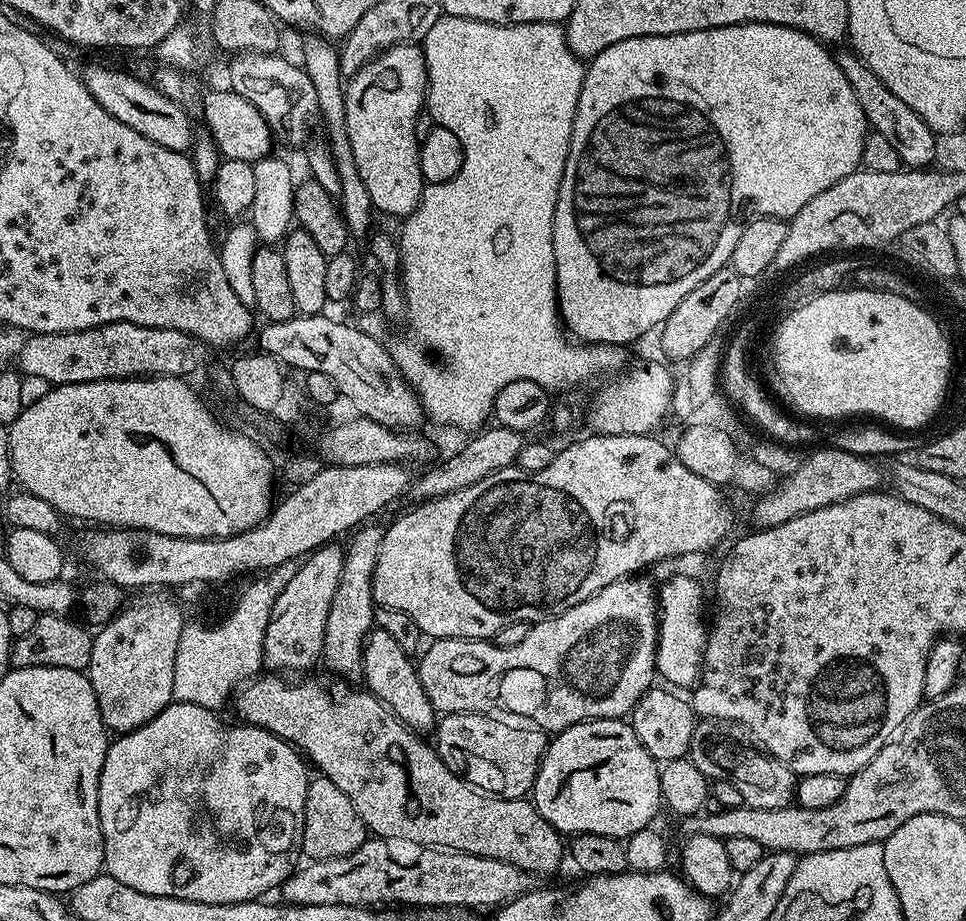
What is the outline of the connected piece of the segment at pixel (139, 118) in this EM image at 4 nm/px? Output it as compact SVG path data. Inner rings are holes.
M92 64L82 72L82 79L98 106L102 106L106 114L118 118L118 122L130 130L138 130L138 134L150 138L155 144L166 146L168 150L187 153L191 149L194 131L192 132L191 120L184 113L187 111L152 87L147 79L139 80L136 76L127 76L124 72L102 68L98 64Z

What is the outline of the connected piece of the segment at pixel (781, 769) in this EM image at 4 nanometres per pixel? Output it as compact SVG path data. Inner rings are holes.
M700 720L690 738L687 759L702 770L709 781L725 780L742 794L745 805L762 810L778 810L789 807L796 794L797 775L782 762L757 750L758 745L739 724L728 720Z

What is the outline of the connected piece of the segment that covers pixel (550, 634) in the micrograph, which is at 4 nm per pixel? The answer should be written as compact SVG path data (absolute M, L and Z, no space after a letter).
M625 578L616 580L610 586L598 590L590 598L578 602L570 610L566 610L560 616L550 616L547 620L533 623L528 629L526 638L514 646L498 646L491 639L487 640L437 640L433 639L428 649L423 649L424 657L418 660L418 671L422 690L430 698L432 707L440 714L455 714L458 712L479 712L481 714L507 714L512 718L525 716L525 721L531 722L535 727L548 734L561 732L563 728L569 728L575 724L581 724L583 720L618 720L627 717L632 707L647 694L657 679L656 671L656 637L658 635L658 592L648 580L636 580L640 578Z

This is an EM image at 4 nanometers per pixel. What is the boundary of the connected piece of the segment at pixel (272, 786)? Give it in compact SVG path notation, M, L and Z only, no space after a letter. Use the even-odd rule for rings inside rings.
M173 702L166 705L150 722L138 726L133 732L117 735L109 743L98 786L98 814L104 839L103 871L107 875L118 878L118 882L126 882L126 886L134 886L134 890L142 890L142 894L162 894L203 904L241 904L255 900L263 897L263 892L268 892L271 888L272 891L279 889L292 875L297 863L296 855L299 857L302 852L302 825L310 779L305 757L287 740L275 736L265 728L255 728L253 724L243 722L227 724L216 716L219 715L211 708Z

